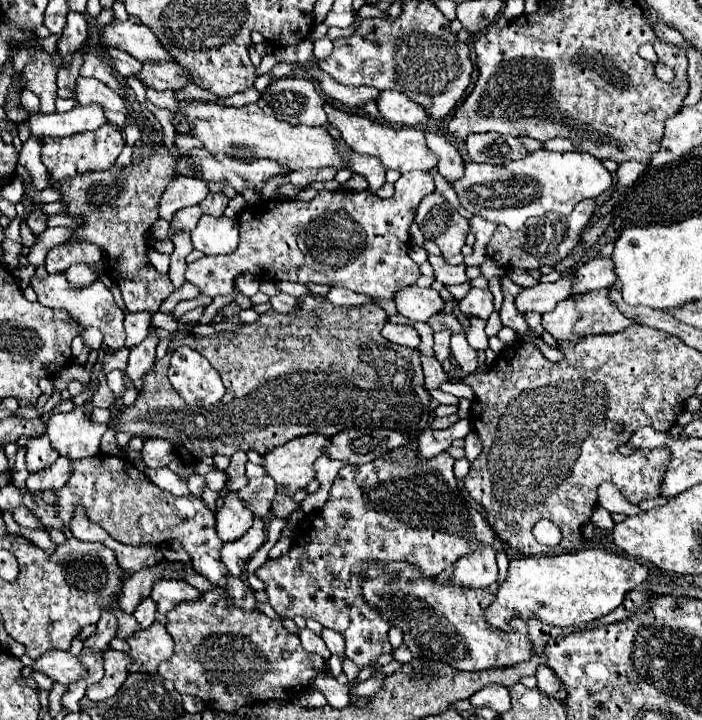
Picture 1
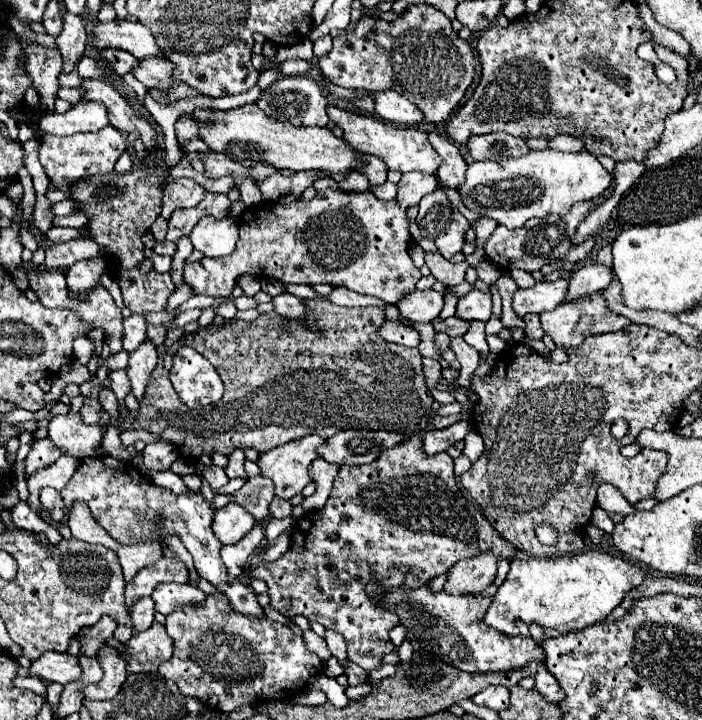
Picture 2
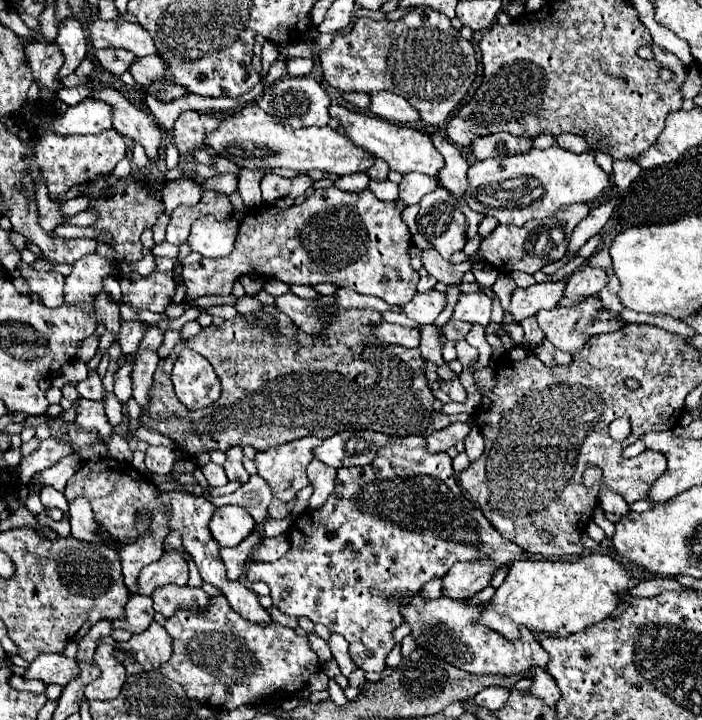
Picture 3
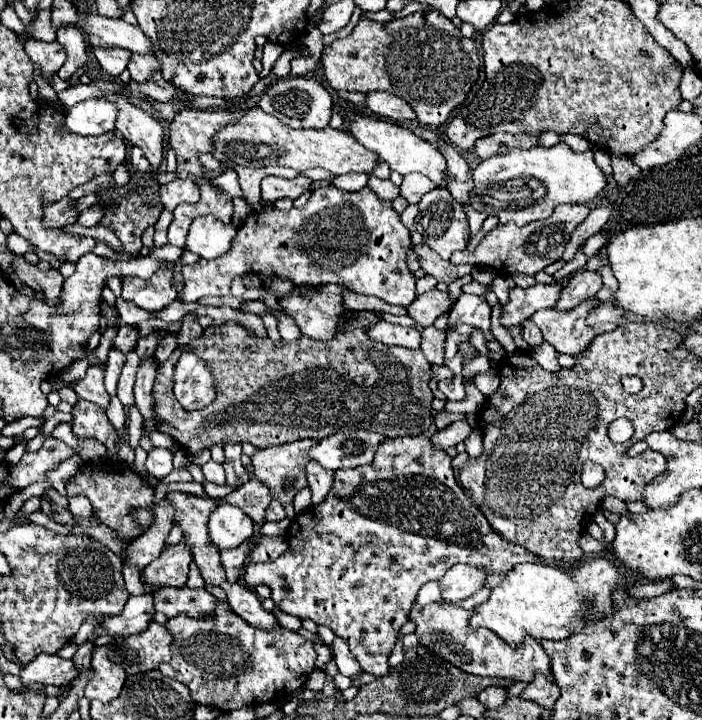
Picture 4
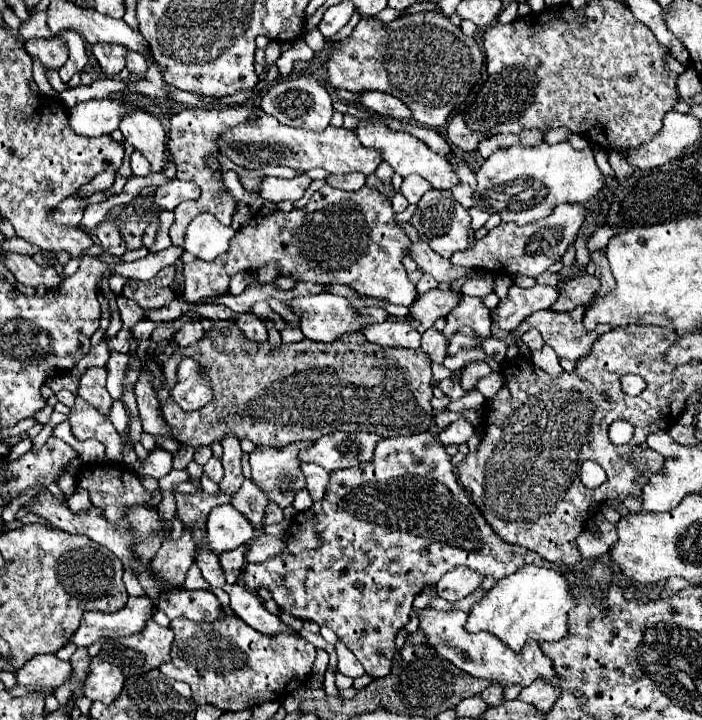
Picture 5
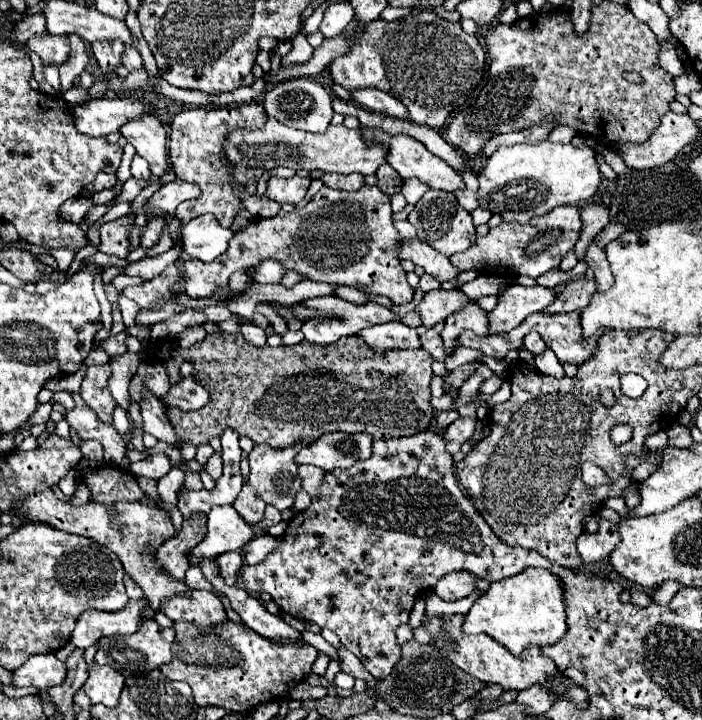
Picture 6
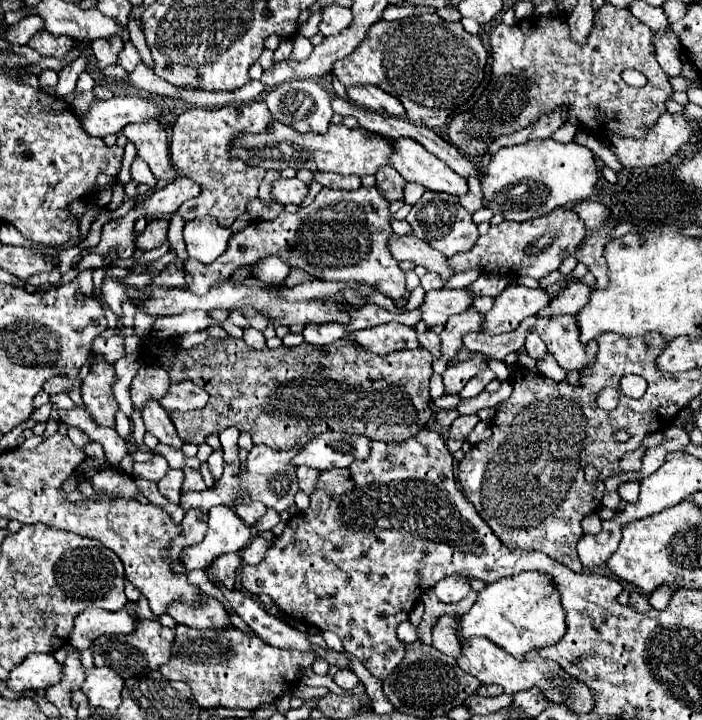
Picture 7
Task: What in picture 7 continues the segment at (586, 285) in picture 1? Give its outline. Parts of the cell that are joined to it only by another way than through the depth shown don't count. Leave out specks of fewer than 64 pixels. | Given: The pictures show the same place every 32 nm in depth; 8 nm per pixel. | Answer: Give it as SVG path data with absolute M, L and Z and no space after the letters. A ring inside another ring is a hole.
M578 280L570 282L558 296L552 298L552 302L544 310L538 312L538 318L576 314L588 302L588 292L592 292L592 288L588 288L586 284L582 284Z

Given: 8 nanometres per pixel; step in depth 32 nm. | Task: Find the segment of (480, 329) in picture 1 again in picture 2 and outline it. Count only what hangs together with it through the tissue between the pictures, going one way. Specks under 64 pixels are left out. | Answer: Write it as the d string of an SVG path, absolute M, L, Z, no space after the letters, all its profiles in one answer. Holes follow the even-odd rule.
M472 322L470 330L464 334L464 340L474 346L478 352L480 352L480 358L486 360L488 354L490 354L490 348L488 348L488 342L486 342L486 334L484 334L484 324L476 324Z

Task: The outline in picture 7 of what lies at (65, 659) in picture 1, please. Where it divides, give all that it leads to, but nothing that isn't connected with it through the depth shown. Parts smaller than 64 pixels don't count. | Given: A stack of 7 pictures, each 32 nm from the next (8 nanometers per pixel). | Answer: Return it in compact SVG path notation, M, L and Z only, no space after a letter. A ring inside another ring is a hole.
M32 654L26 656L16 668L8 672L6 686L14 692L40 690L58 684L62 678L62 664L56 662L52 654Z

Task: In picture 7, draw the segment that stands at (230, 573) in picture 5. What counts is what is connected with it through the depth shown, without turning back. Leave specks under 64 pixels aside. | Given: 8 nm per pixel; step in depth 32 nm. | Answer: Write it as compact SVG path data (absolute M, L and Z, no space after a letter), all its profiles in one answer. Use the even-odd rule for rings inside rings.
M234 552L234 554L220 556L220 560L216 560L216 564L212 564L212 568L206 574L208 574L210 582L222 584L224 588L232 590L238 568L240 568L240 554Z

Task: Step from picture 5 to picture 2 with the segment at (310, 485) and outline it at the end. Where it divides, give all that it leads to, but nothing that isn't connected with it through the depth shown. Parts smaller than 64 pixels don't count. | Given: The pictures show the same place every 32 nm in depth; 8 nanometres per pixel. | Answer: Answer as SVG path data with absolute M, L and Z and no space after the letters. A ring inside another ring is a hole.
M316 458L310 464L308 472L312 476L312 482L316 482L316 492L310 498L306 498L302 502L302 506L304 506L304 510L316 510L316 508L322 508L326 504L338 468L332 468L332 464L324 464L324 460Z

